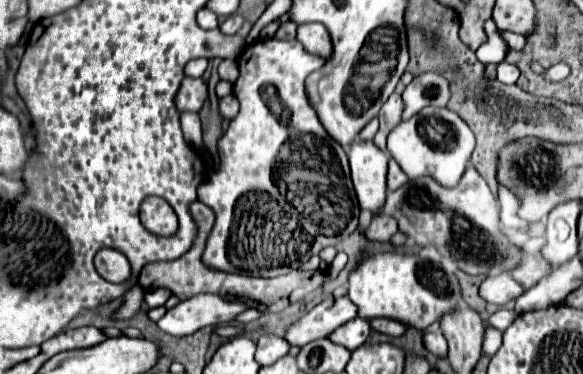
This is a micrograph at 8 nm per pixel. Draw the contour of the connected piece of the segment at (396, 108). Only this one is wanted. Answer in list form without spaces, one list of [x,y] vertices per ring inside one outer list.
[[[393,92],[389,96],[389,100],[383,104],[381,112],[379,112],[379,120],[381,120],[381,126],[379,126],[379,132],[377,136],[373,138],[373,142],[385,150],[385,140],[387,140],[387,134],[395,128],[395,124],[401,120],[401,114],[403,114],[403,100],[397,92]]]

